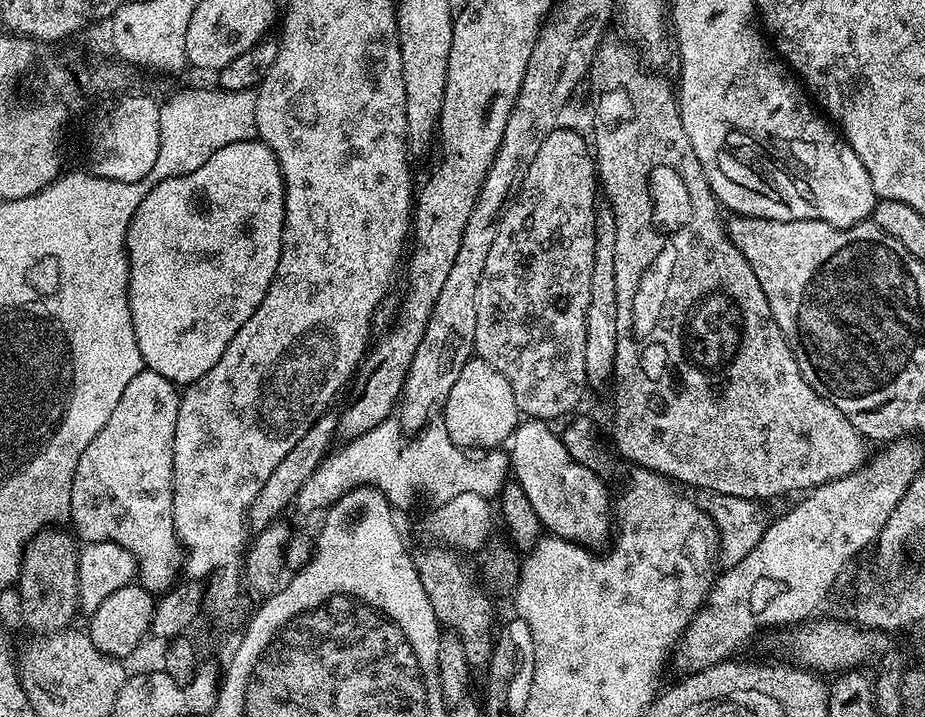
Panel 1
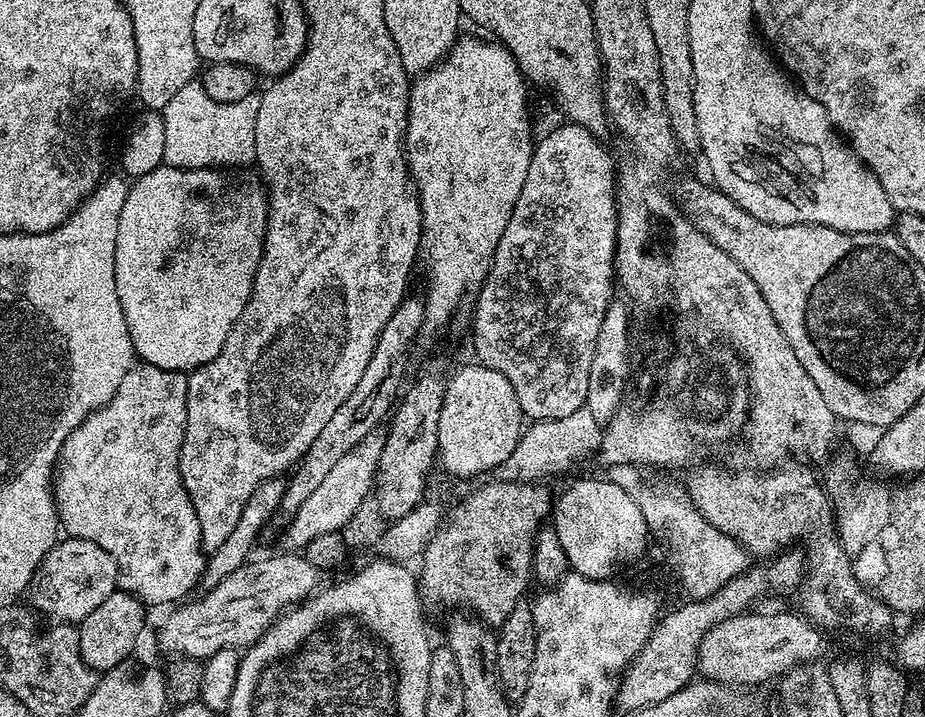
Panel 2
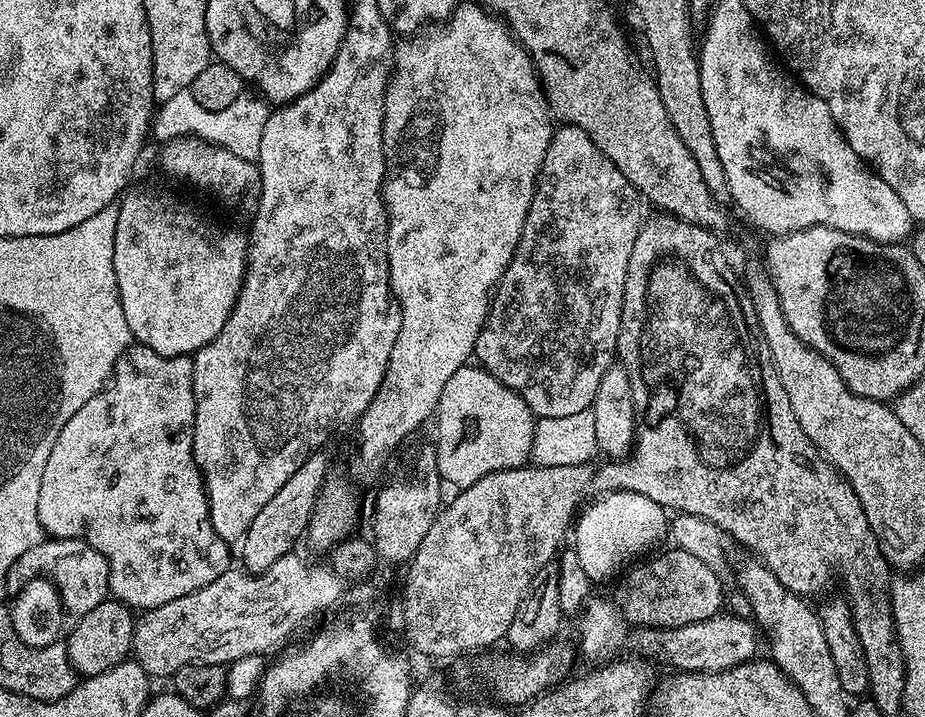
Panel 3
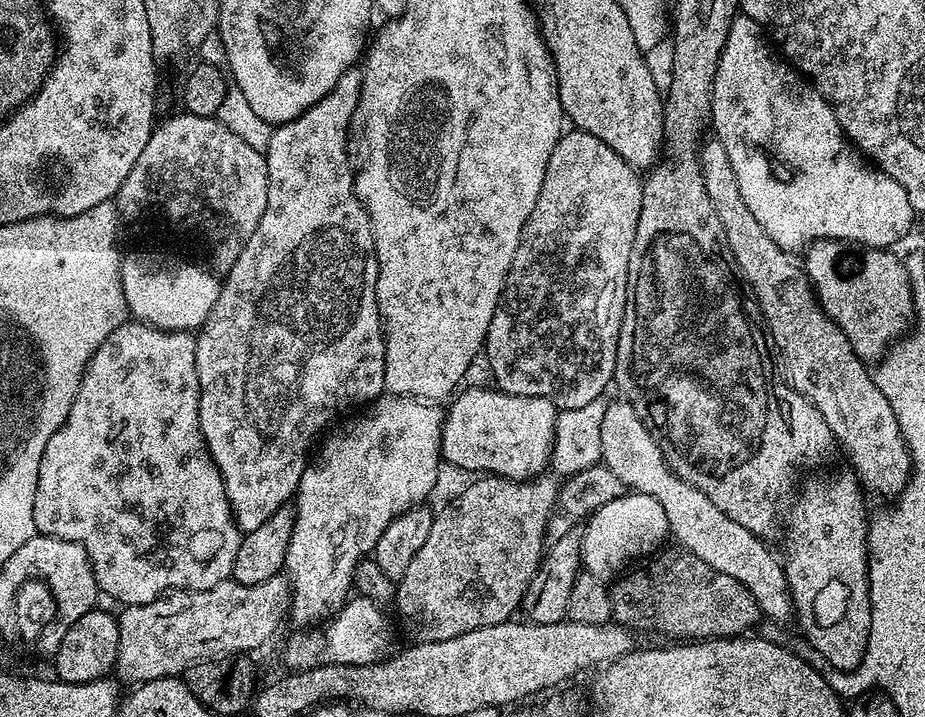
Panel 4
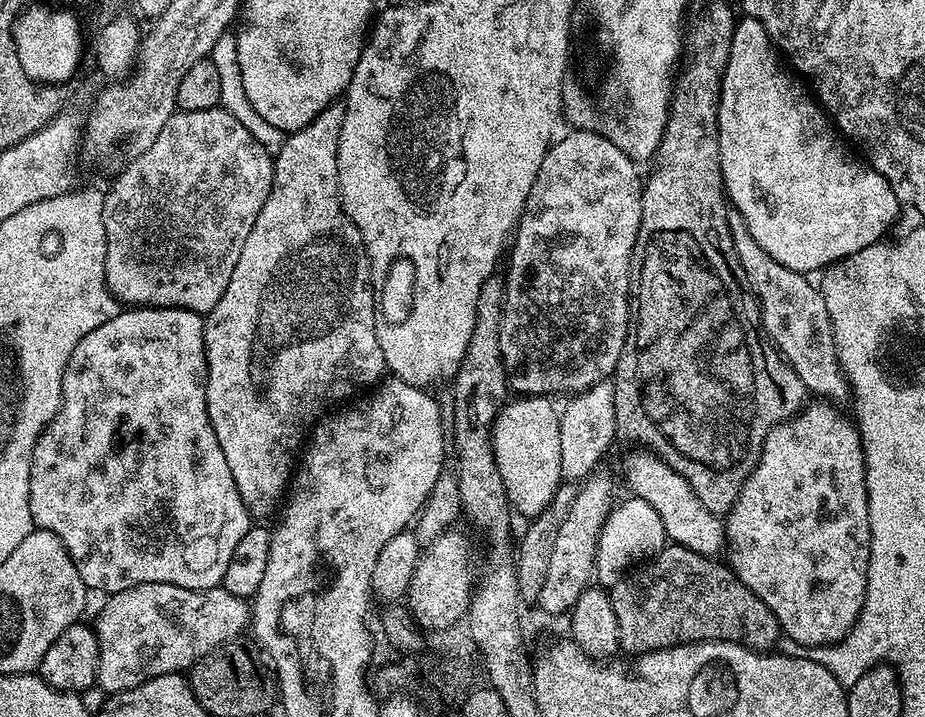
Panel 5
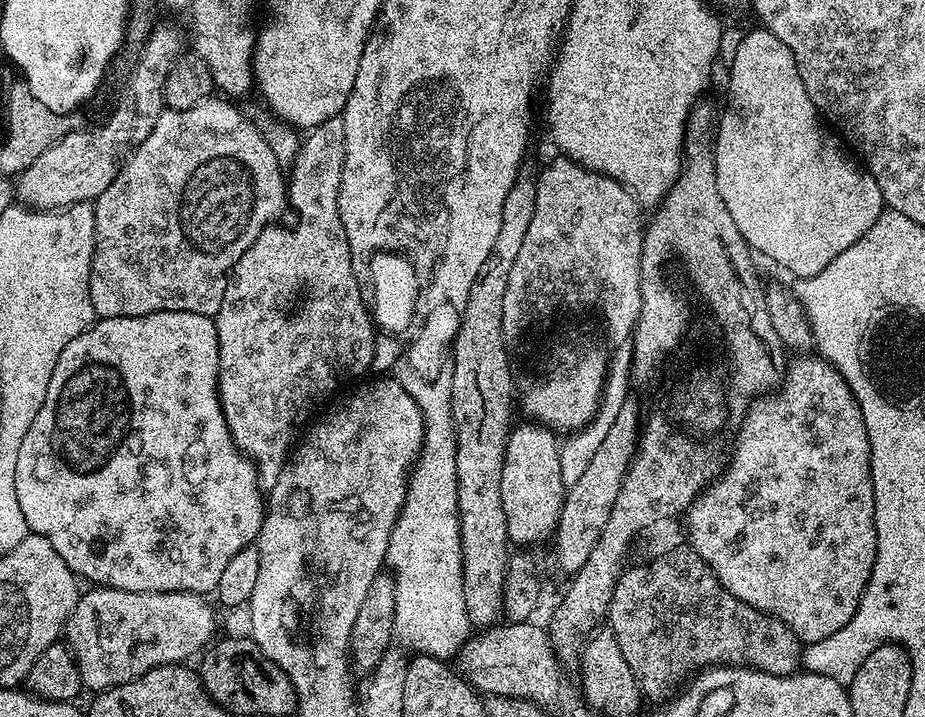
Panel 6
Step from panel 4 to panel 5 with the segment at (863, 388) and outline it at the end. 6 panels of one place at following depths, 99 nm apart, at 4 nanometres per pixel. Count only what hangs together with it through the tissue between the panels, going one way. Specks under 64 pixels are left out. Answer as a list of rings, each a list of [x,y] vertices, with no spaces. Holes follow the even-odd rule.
[[[735,210],[727,213],[726,236],[732,239],[732,248],[736,251],[734,259],[742,262],[744,277],[760,305],[760,320],[768,331],[769,340],[795,370],[798,378],[802,378],[805,389],[809,393],[817,392],[820,395],[817,397],[828,402],[849,399],[848,377],[840,368],[830,314],[819,287],[811,284],[805,273],[790,270],[782,266],[782,262],[774,262],[774,258],[770,258],[770,254],[754,242],[754,234],[750,234],[742,214]]]

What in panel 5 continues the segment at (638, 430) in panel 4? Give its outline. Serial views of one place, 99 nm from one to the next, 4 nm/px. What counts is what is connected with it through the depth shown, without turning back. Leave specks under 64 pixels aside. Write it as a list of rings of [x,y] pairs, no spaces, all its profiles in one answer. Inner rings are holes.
[[[632,450],[626,462],[631,492],[637,499],[650,503],[662,518],[665,537],[674,544],[694,550],[703,556],[719,557],[726,548],[726,524],[699,500],[690,482],[671,467],[666,466],[656,453],[649,450]]]

